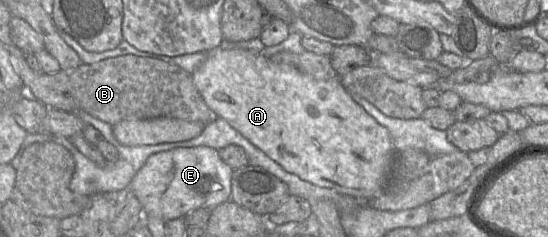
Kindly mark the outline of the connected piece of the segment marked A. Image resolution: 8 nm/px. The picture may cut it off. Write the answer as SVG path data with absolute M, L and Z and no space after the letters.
M219 46L206 52L203 63L191 75L206 105L286 171L364 200L385 188L396 154L390 133L352 99L339 78L318 80L293 66L275 64L261 53Z

